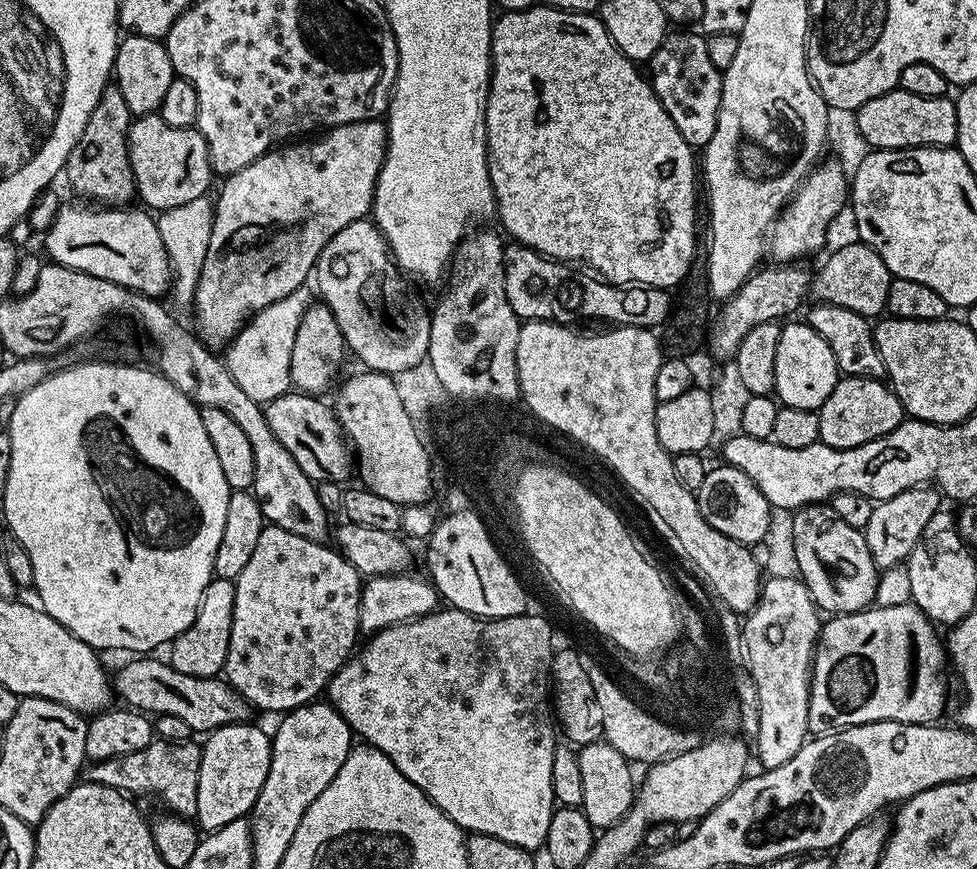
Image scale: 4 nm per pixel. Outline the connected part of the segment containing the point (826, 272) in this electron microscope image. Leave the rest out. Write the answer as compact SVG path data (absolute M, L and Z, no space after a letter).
M853 242L844 244L820 269L815 269L812 277L811 295L821 304L842 306L869 318L876 318L887 309L888 295L894 277L892 271L878 258L878 254L868 244Z

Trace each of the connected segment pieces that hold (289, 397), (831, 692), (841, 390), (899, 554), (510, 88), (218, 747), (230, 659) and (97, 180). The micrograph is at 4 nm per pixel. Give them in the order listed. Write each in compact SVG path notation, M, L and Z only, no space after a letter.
M289 390L284 396L276 397L263 405L264 417L274 432L274 438L290 450L290 458L314 482L332 480L344 482L354 472L354 456L340 425L336 423L334 412L312 394L299 390Z
M909 602L902 606L886 606L877 608L869 606L862 612L846 612L833 615L823 621L820 629L820 639L816 641L816 654L812 657L812 685L810 686L810 714L808 715L808 730L813 737L829 736L841 732L844 728L853 728L859 724L870 722L902 722L903 724L936 724L944 712L944 668L946 672L946 648L942 636L915 604Z
M844 376L837 379L830 398L818 409L820 413L820 443L831 448L857 448L871 440L890 434L905 419L900 399L884 380L871 380L865 376Z
M921 486L902 490L902 494L894 494L894 498L881 500L873 507L870 522L866 522L862 531L877 569L887 570L905 563L915 544L920 540L923 528L942 508L940 500L942 501L941 493L935 487Z
M533 6L524 12L504 12L501 17L492 26L492 82L486 106L488 173L496 195L496 216L501 224L499 227L505 233L508 231L515 243L524 244L547 259L589 264L584 266L609 284L675 289L685 279L684 268L692 264L696 180L698 184L698 160L697 157L696 160L692 157L695 156L694 149L686 142L686 138L682 138L682 134L678 134L678 126L674 126L670 114L666 114L662 102L658 102L651 83L645 77L643 80L636 69L639 67L622 54L620 47L610 38L599 15L559 12L556 8Z
M252 722L227 724L207 733L200 750L198 774L198 806L195 823L205 833L216 832L226 822L245 819L266 782L272 761L272 742L269 733L255 728Z
M265 526L262 534L258 534L258 546L254 546L250 562L246 562L242 574L234 581L234 618L222 676L253 709L287 714L294 708L313 703L319 697L316 695L327 689L333 674L348 663L357 647L356 636L361 635L362 577L335 547L328 546L290 534L290 530Z
M110 86L102 94L86 130L78 138L66 165L68 184L77 192L77 197L100 206L128 206L136 196L136 183L132 180L132 167L128 161L128 128L133 122L130 106L122 98L122 90Z

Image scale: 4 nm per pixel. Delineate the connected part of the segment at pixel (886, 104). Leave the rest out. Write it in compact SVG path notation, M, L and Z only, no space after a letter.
M895 87L878 98L870 98L855 111L858 127L869 149L878 148L947 148L955 145L958 134L956 101L948 96L918 98L905 88Z

